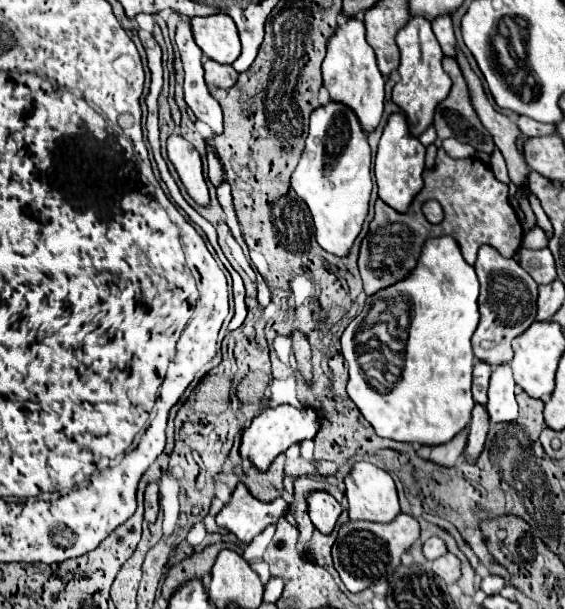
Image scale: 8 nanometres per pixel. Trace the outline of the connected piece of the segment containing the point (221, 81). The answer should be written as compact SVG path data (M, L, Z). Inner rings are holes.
M205 60L203 64L205 68L205 82L209 86L217 86L217 88L231 88L237 82L237 72L233 70L233 66L229 64L219 64L215 60Z

